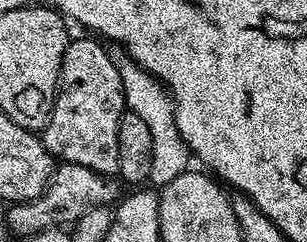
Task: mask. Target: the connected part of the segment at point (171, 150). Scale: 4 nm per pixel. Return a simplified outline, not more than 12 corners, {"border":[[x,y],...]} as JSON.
{"border":[[119,56],[127,110],[152,135],[149,184],[192,165],[176,127],[174,98],[132,58]]}

